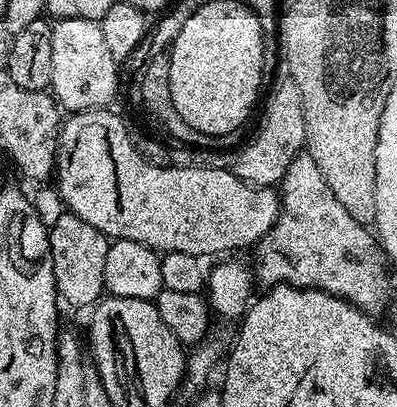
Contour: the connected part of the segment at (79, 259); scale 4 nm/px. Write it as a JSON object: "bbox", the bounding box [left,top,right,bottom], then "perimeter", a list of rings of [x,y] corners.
{"bbox":[48,212,110,307],"perimeter":[[[61,212],[56,218],[56,223],[51,223],[48,239],[52,249],[52,267],[57,295],[63,301],[65,298],[72,306],[91,307],[101,301],[105,293],[104,273],[110,239],[102,232],[98,232],[94,224],[86,224],[86,220],[67,212]]]}

